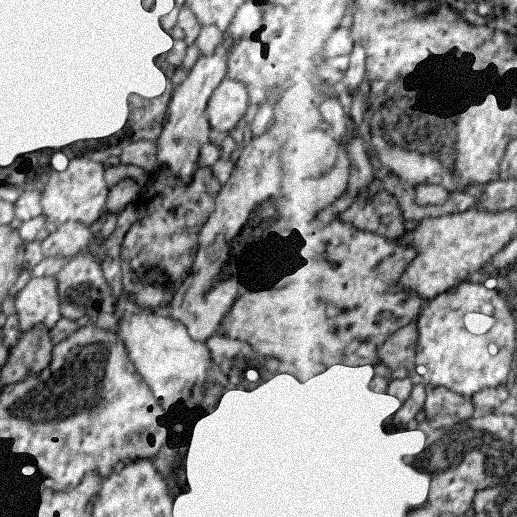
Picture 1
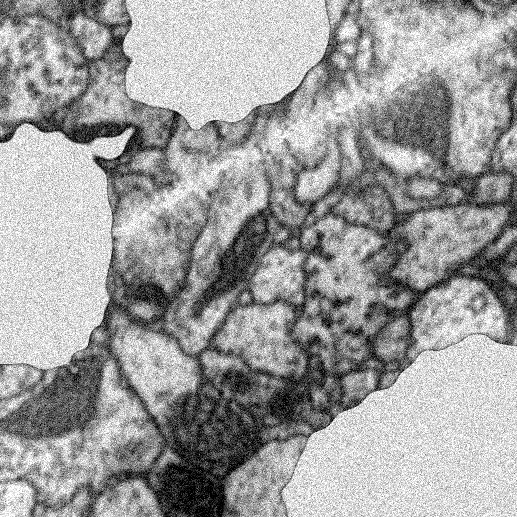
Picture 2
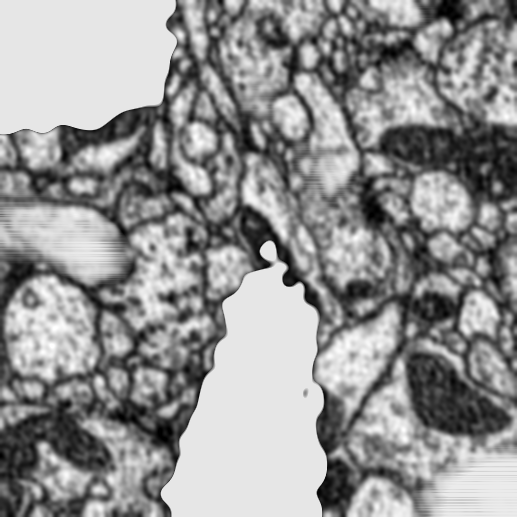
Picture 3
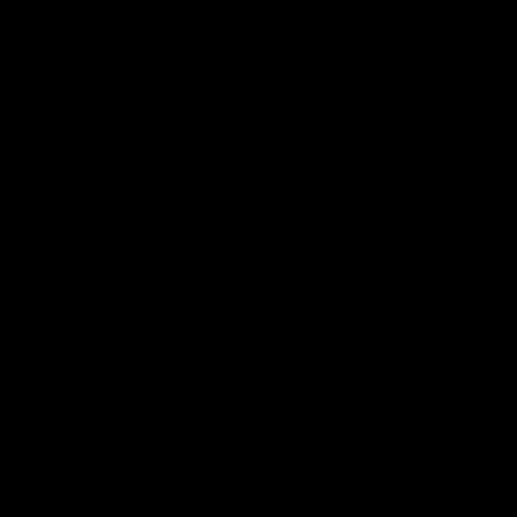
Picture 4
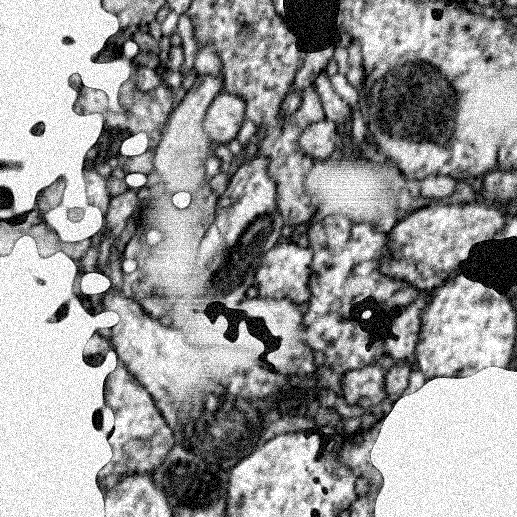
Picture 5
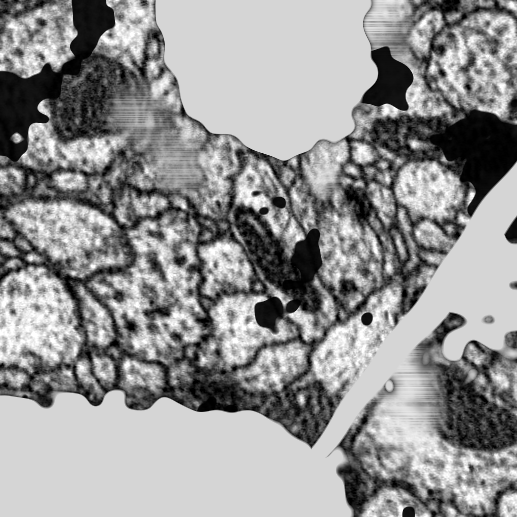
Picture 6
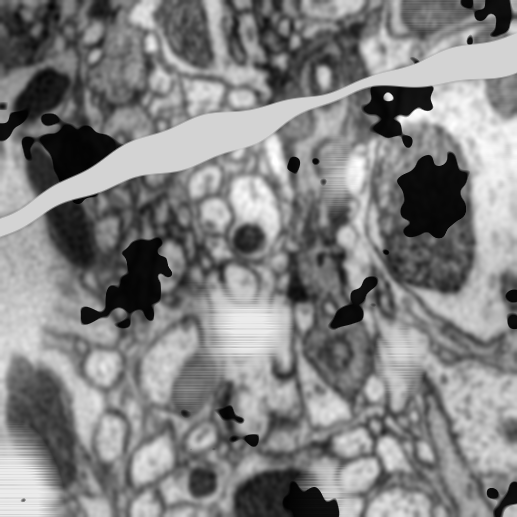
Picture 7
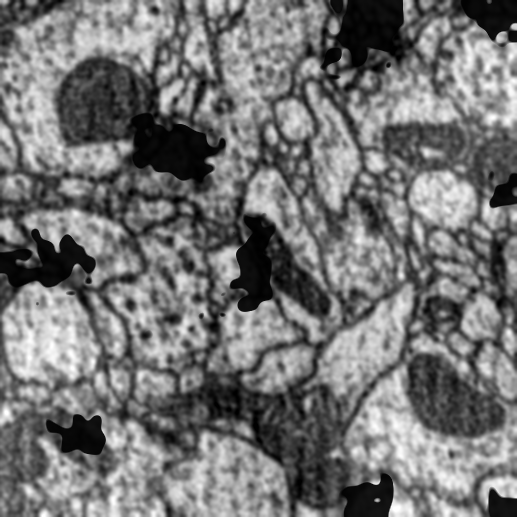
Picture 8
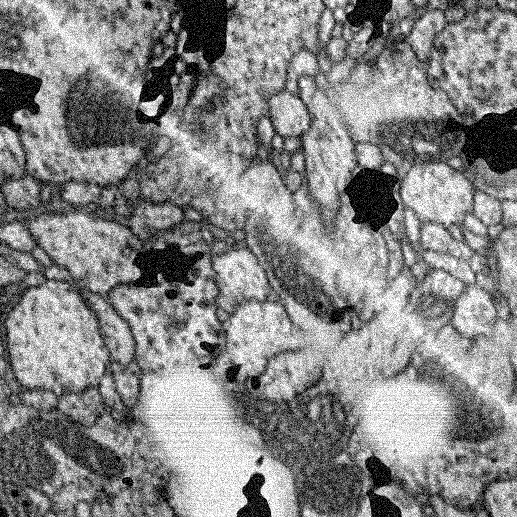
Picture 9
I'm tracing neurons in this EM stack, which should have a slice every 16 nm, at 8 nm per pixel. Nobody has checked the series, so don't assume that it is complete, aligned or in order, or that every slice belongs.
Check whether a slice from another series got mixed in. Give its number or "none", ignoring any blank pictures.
7

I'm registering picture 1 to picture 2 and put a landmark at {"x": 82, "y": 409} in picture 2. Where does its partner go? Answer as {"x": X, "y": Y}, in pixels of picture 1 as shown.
{"x": 89, "y": 394}

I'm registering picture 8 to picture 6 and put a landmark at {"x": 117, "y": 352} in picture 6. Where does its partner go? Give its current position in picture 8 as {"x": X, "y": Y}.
{"x": 131, "y": 362}

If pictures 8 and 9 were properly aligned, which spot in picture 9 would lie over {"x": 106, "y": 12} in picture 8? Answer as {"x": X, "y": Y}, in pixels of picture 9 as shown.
{"x": 99, "y": 7}

